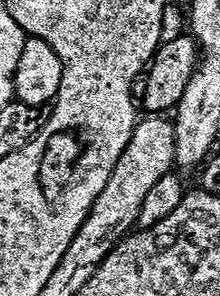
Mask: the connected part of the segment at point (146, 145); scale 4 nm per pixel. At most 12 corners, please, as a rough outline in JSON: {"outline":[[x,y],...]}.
{"outline":[[136,124],[81,230],[103,237],[176,168],[175,126]]}

